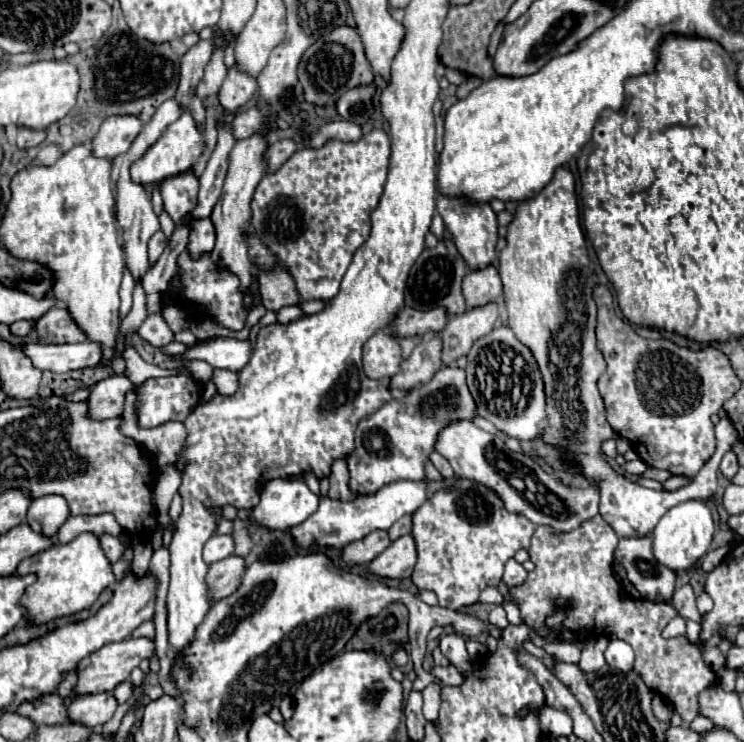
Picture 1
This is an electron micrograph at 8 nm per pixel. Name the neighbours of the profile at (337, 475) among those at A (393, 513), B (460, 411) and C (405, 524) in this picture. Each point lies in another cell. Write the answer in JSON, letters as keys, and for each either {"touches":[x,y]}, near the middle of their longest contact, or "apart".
{"A":{"touches":[340,499]},"B":{"touches":[348,477]},"C":"apart"}

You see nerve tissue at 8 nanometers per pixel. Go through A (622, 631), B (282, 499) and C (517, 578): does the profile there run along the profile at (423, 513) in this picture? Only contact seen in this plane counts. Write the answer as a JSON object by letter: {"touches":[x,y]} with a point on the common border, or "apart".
{"A":{"touches":[531,538]},"B":"apart","C":{"touches":[504,567]}}

